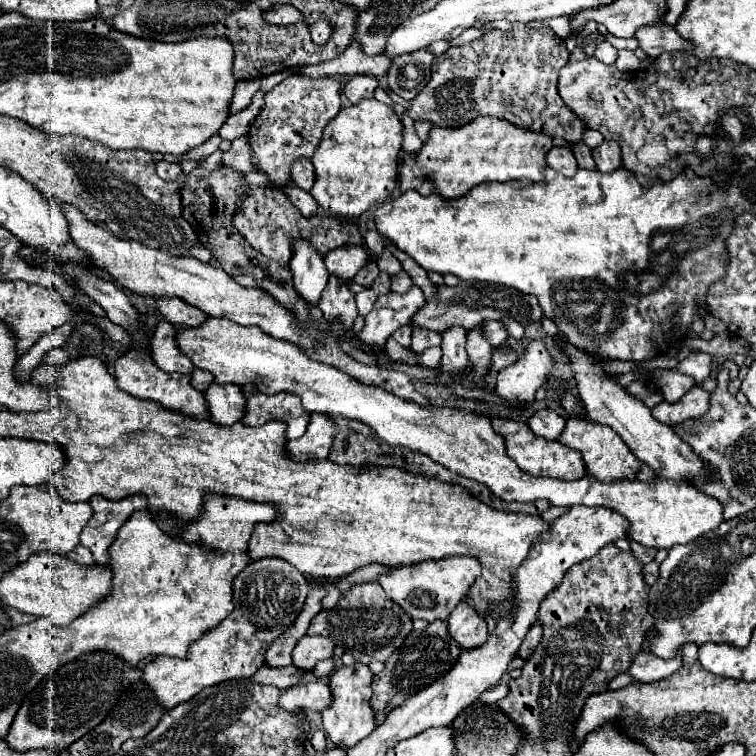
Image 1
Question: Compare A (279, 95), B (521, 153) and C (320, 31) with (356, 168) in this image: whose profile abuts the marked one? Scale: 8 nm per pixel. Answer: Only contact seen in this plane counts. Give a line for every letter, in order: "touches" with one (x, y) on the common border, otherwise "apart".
A: touches (323, 129)
B: touches (398, 165)
C: apart

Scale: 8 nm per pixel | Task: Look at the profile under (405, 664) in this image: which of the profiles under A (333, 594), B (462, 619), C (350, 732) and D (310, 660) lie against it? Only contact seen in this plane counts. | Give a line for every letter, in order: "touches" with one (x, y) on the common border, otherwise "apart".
A: apart
B: touches (452, 638)
C: touches (370, 696)
D: apart

